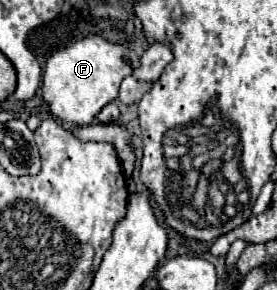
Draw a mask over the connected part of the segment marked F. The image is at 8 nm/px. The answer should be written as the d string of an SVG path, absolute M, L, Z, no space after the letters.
M91 34L79 42L55 52L43 68L43 98L55 118L67 120L77 126L87 126L95 122L101 108L113 102L119 94L119 84L123 78L131 76L133 70L141 66L137 52L129 50L125 44L115 44L103 36Z

